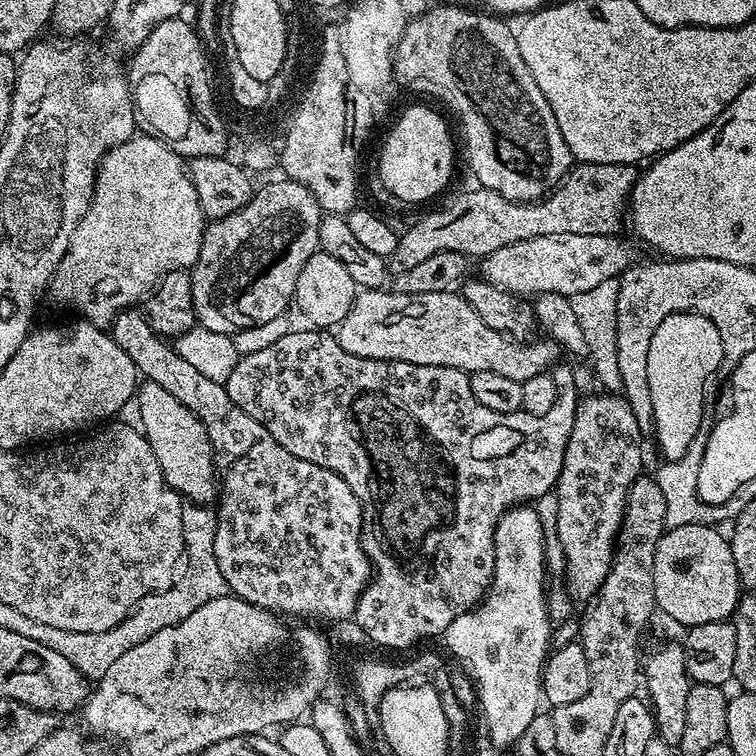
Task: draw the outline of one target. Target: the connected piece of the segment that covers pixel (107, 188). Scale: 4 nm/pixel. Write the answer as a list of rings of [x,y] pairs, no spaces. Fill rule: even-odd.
[[[137,134],[131,136],[126,142],[122,142],[118,147],[112,148],[104,156],[100,168],[96,172],[96,185],[92,191],[92,201],[86,210],[86,214],[82,218],[82,222],[78,222],[78,226],[74,230],[74,234],[70,238],[70,246],[66,250],[66,254],[62,258],[62,262],[58,266],[58,270],[52,275],[50,285],[50,293],[60,304],[65,304],[68,308],[73,308],[77,313],[77,317],[83,318],[89,324],[93,324],[95,328],[107,329],[111,325],[112,319],[118,313],[124,312],[127,308],[139,305],[159,284],[160,279],[174,270],[182,270],[183,268],[191,269],[196,263],[200,247],[202,246],[202,238],[204,237],[204,229],[206,227],[206,217],[202,206],[198,202],[198,194],[196,187],[192,181],[192,176],[188,173],[188,164],[174,150],[170,150],[164,145],[164,141],[156,139],[154,136],[147,134]]]

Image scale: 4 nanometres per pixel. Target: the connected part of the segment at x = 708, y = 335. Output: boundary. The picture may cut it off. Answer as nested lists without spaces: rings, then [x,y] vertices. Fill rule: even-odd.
[[[681,310],[678,314],[670,314],[654,330],[654,338],[650,338],[650,354],[646,354],[646,378],[650,386],[650,403],[652,404],[652,427],[656,444],[660,447],[663,459],[668,462],[679,462],[689,455],[692,443],[700,432],[700,423],[704,420],[704,387],[708,379],[716,372],[719,364],[723,365],[724,347],[722,334],[718,334],[718,326],[710,318],[691,310]]]

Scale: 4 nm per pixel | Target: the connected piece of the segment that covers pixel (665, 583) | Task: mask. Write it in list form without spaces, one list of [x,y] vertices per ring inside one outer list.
[[[703,523],[668,528],[654,550],[654,598],[657,609],[661,613],[664,611],[674,623],[684,624],[685,629],[702,626],[706,622],[728,620],[740,605],[742,585],[729,537],[708,527],[712,526]]]

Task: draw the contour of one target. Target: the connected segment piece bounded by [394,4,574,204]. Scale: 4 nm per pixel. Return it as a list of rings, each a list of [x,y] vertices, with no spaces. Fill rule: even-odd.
[[[440,4],[429,7],[421,16],[411,17],[396,46],[394,76],[404,84],[425,84],[434,95],[448,100],[464,127],[468,164],[479,187],[494,190],[507,200],[531,204],[544,199],[567,176],[574,166],[574,157],[570,146],[566,146],[566,138],[562,138],[562,130],[558,130],[558,122],[554,122],[550,102],[546,102],[538,82],[534,82],[534,74],[522,62],[514,28],[499,15],[480,12]]]

